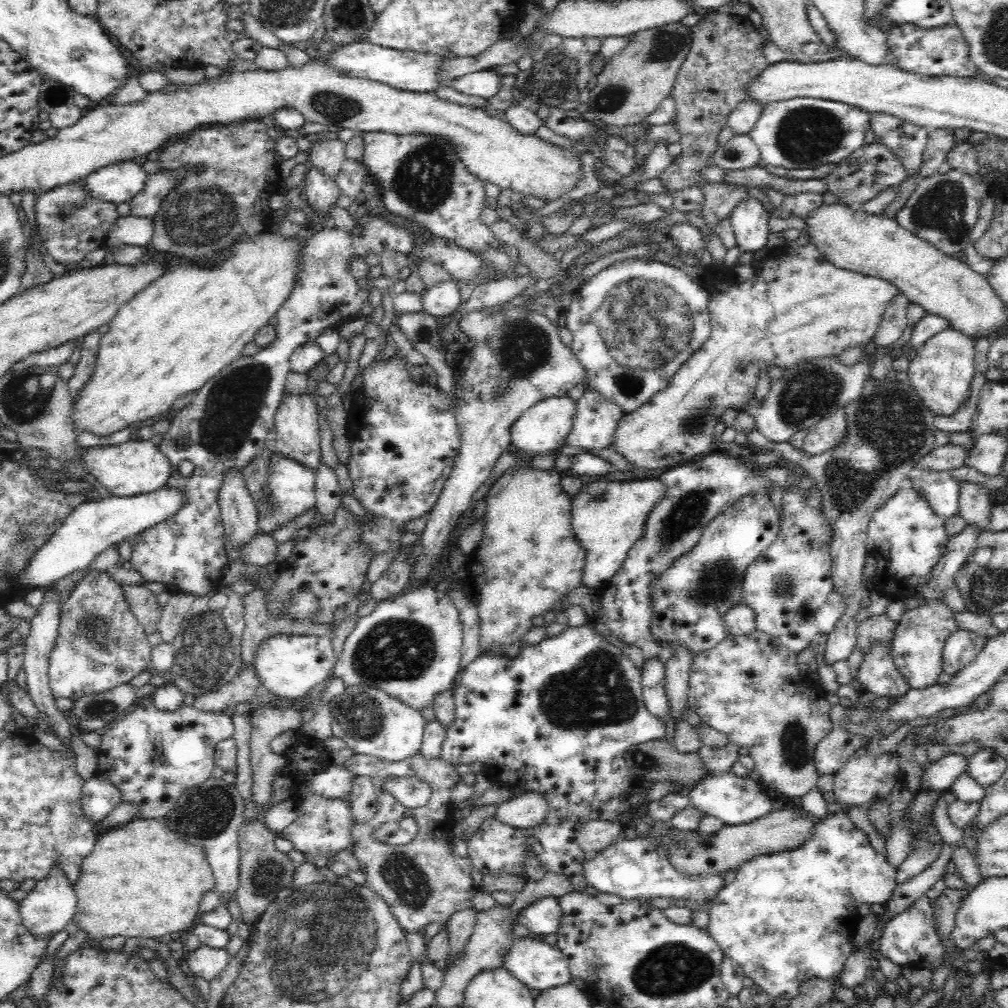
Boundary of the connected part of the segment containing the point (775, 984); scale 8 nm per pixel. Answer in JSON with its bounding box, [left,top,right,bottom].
[706,808,896,1001]

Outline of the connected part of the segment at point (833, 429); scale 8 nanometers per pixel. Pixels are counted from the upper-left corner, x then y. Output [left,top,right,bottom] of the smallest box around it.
[800,409,846,456]

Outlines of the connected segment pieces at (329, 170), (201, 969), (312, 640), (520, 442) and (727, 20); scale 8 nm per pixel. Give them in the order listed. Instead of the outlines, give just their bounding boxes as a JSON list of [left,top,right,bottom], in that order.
[[307,139,345,180],[184,944,229,984],[252,635,337,699],[510,395,576,452],[660,12,770,190]]

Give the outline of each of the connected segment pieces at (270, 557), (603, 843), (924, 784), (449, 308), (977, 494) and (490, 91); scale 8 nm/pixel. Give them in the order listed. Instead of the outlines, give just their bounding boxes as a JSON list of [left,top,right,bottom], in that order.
[[227,533,279,566],[576,820,623,855],[918,754,967,792],[420,279,460,317],[958,480,990,530],[447,70,500,99]]

